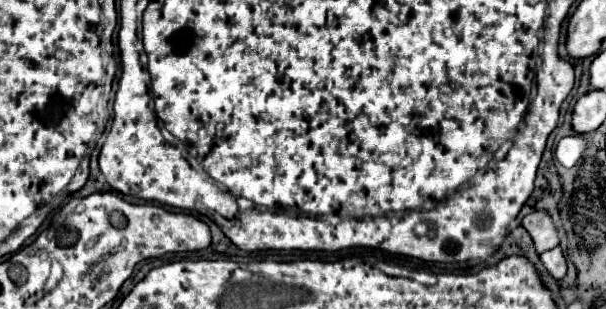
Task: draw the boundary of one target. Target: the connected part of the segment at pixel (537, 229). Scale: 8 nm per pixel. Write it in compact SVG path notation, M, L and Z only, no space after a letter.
M535 211L535 213L525 215L521 225L531 235L537 255L541 255L543 251L549 251L549 249L559 245L559 235L557 235L557 231L553 227L551 217L545 211Z

